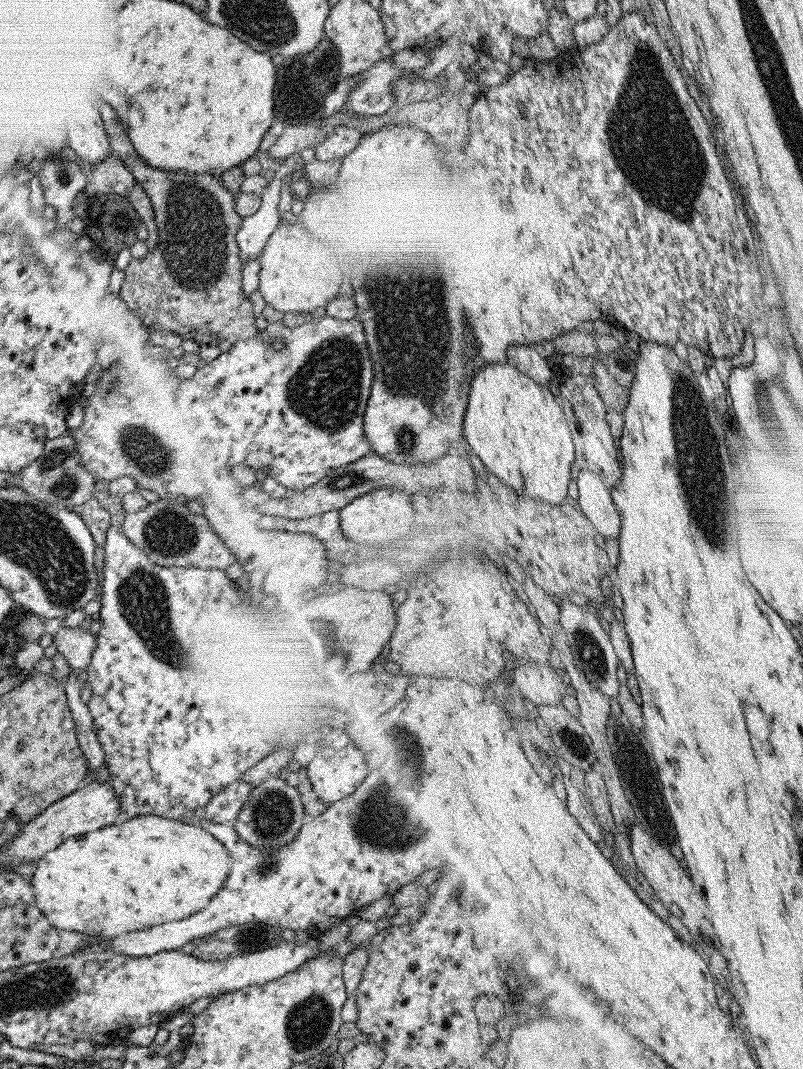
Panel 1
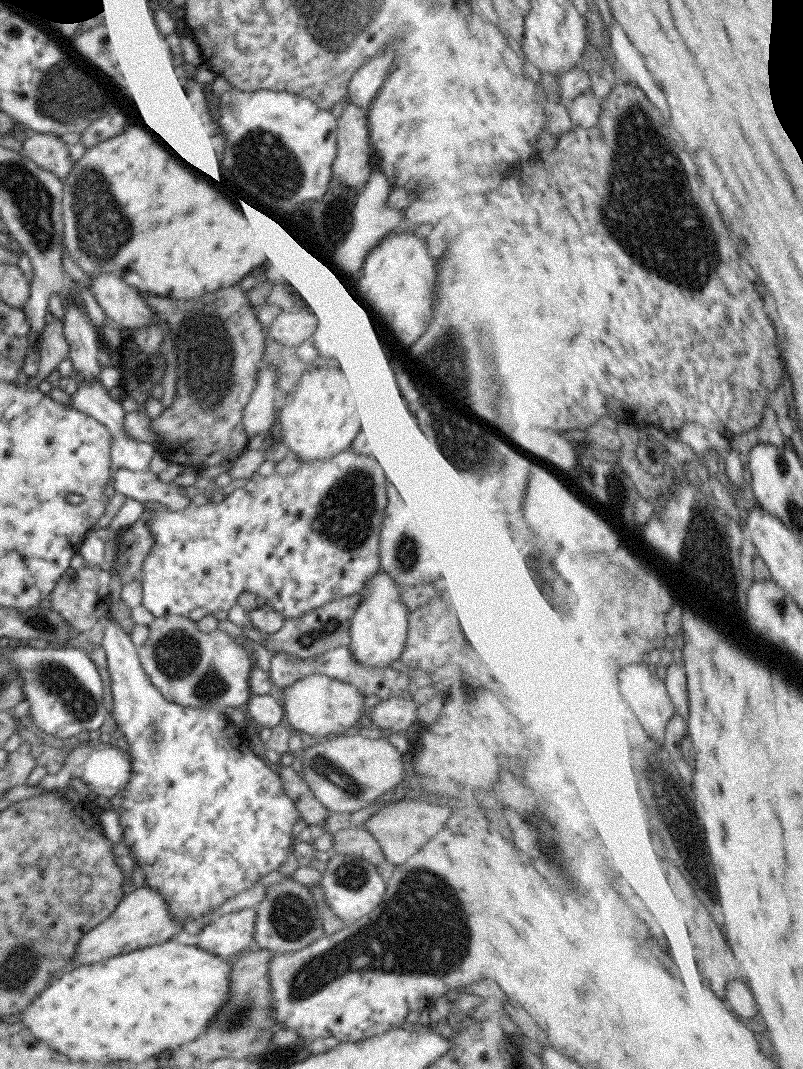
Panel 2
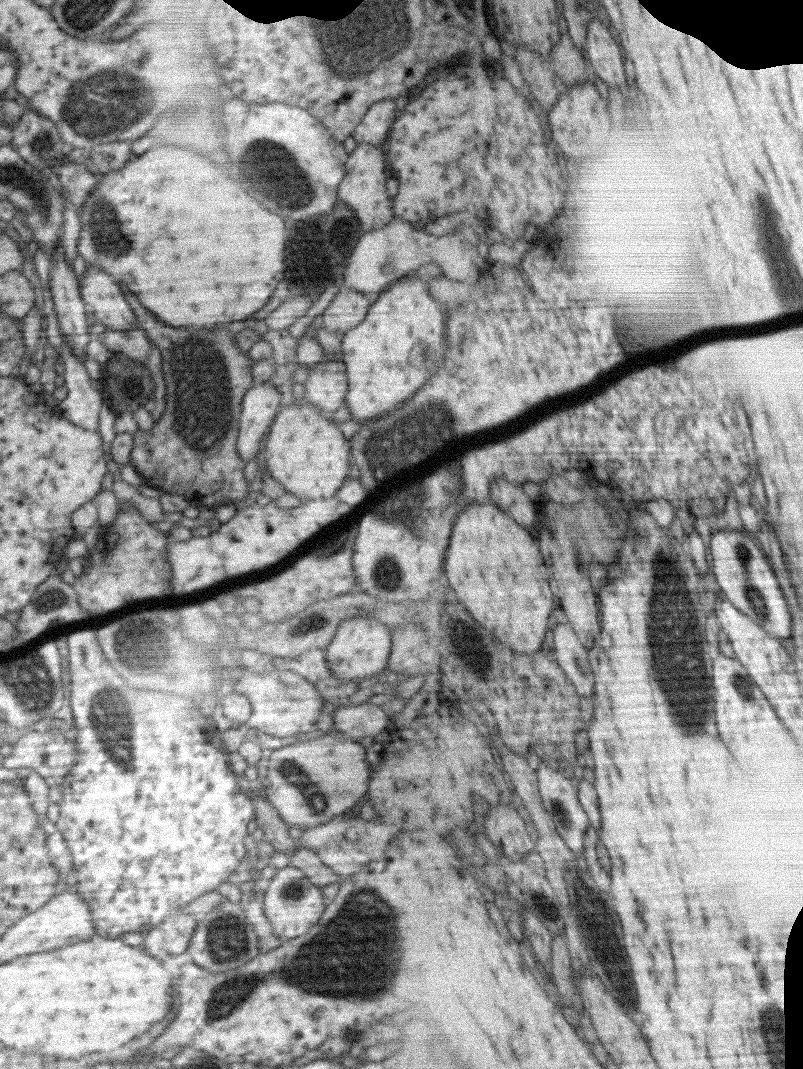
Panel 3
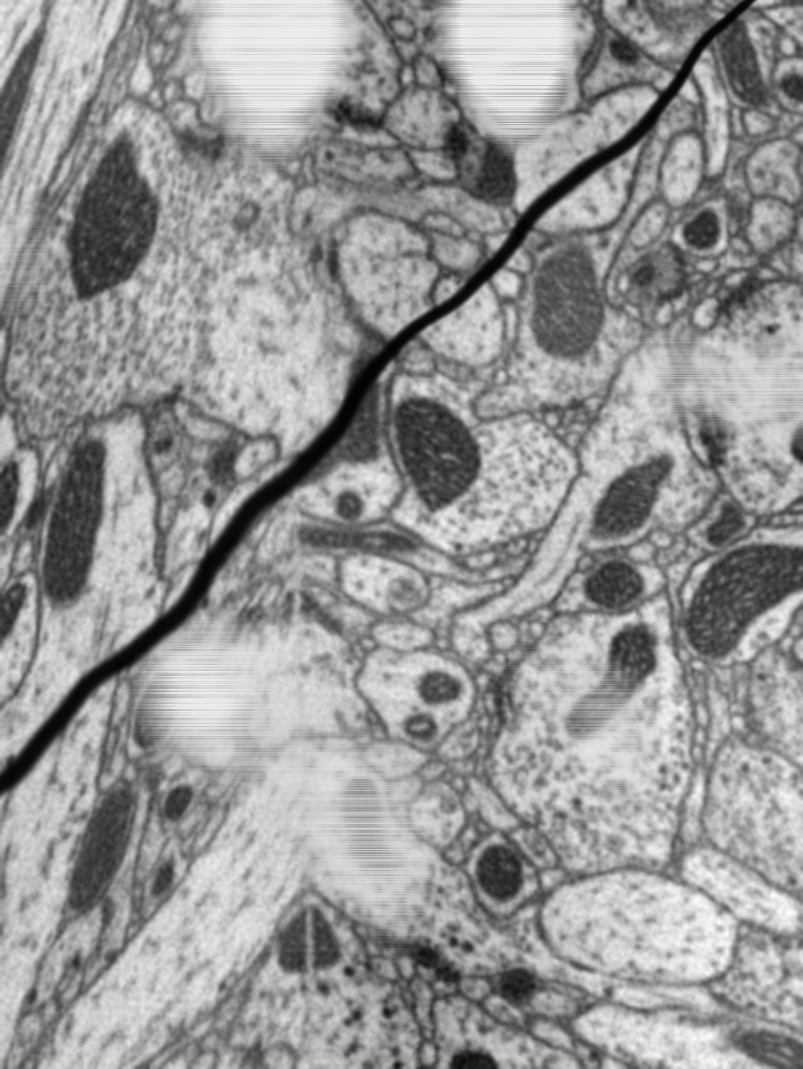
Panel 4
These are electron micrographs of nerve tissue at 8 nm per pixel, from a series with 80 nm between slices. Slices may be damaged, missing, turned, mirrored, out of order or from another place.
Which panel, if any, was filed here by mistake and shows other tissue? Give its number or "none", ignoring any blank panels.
none

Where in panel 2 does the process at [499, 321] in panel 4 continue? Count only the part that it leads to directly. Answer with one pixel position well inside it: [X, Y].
[322, 415]

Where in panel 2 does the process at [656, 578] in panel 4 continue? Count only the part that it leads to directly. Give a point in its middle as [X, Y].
[183, 665]

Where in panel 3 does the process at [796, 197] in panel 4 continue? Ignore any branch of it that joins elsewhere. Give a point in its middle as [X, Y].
[3, 256]

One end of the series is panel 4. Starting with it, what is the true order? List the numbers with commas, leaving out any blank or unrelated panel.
4, 1, 3, 2

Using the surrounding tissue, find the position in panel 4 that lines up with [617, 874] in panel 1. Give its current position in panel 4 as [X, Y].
[139, 931]

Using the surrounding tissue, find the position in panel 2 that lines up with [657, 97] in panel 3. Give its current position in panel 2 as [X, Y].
[637, 5]

